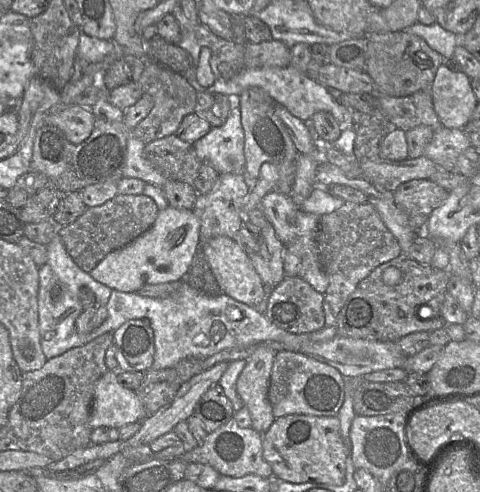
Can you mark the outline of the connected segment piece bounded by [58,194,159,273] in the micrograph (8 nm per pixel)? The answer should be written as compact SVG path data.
M117 194L102 205L87 207L73 223L58 227L58 234L74 262L84 272L90 273L107 254L146 232L154 224L158 212L155 201L147 195Z

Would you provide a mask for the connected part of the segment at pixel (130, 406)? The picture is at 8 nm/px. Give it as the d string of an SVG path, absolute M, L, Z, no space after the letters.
M108 370L96 383L89 426L92 430L106 426L121 428L142 422L147 416L136 391L119 384L117 372Z

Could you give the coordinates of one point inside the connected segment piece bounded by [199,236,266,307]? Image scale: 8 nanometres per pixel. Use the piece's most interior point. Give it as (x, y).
(235, 274)

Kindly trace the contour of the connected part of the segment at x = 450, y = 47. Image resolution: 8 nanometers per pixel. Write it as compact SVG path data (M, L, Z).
M417 21L403 31L417 35L425 40L444 60L453 57L455 48L460 40L458 35L443 29L436 22L431 25L424 25Z

